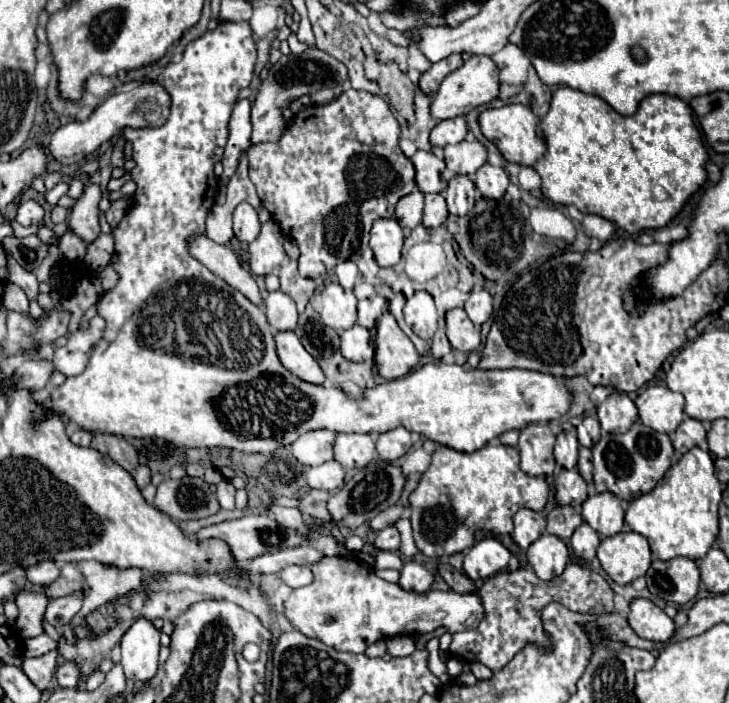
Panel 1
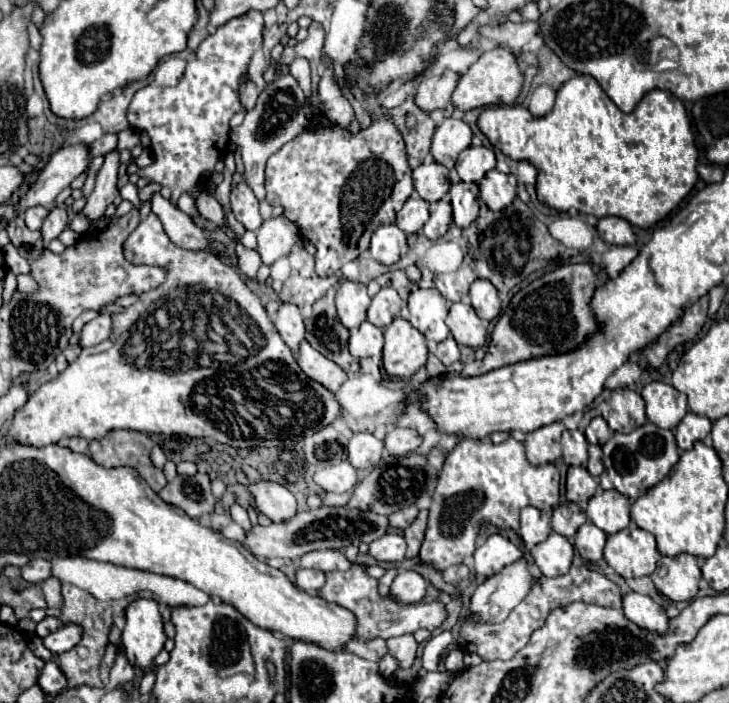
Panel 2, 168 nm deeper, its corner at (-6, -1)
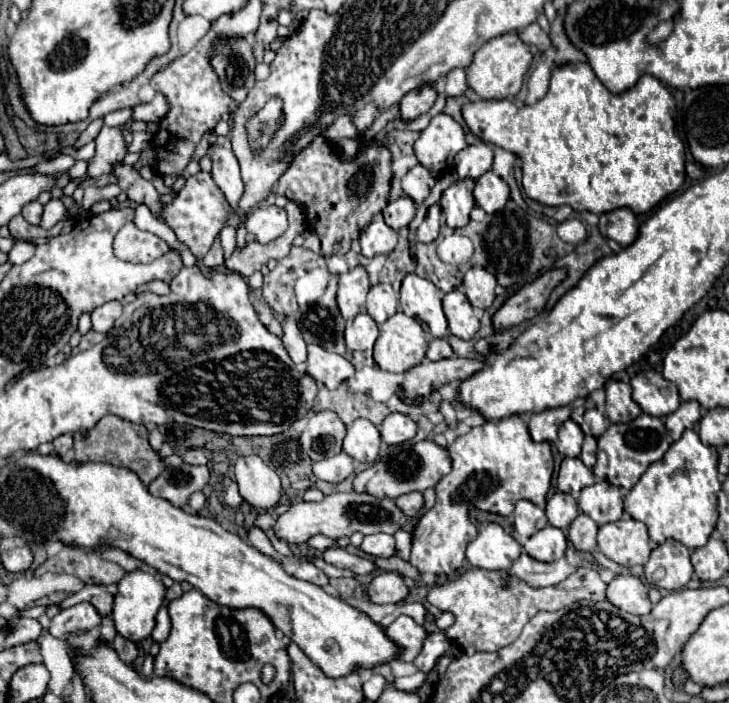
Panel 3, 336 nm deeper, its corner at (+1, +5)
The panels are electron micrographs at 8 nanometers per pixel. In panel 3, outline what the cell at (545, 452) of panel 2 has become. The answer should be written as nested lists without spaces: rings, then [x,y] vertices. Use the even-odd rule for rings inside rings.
[[[570,406],[550,408],[528,418],[528,430],[534,442],[554,442],[558,438],[558,426],[570,418]]]

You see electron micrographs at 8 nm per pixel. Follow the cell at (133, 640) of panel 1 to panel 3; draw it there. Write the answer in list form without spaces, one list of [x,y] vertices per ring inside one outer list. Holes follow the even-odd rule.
[[[134,570],[128,572],[120,582],[118,582],[118,596],[114,598],[114,626],[116,632],[122,634],[126,640],[132,640],[134,644],[142,642],[144,638],[148,638],[156,626],[156,614],[158,608],[164,602],[164,584],[160,580],[156,580],[152,574],[142,572],[142,570]]]

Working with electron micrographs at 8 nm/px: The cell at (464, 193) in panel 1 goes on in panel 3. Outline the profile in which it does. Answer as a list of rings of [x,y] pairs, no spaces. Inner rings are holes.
[[[472,178],[458,180],[450,188],[444,190],[444,194],[440,198],[440,206],[442,206],[442,214],[446,218],[446,224],[450,228],[462,228],[468,224],[470,210],[474,206],[472,190],[474,190]]]

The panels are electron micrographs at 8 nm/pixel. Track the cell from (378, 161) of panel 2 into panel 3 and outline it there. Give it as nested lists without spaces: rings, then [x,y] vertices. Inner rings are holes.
[[[314,136],[312,144],[308,148],[300,150],[296,156],[292,156],[286,172],[280,176],[280,180],[274,184],[272,194],[286,196],[288,200],[300,204],[306,210],[306,220],[310,228],[318,234],[320,238],[320,256],[342,256],[350,250],[352,240],[360,236],[360,232],[374,220],[376,214],[384,210],[384,206],[390,202],[390,192],[392,192],[392,154],[384,144],[376,144],[374,140],[364,144],[362,152],[358,152],[354,158],[346,160],[342,158],[336,148],[324,138],[324,136]]]

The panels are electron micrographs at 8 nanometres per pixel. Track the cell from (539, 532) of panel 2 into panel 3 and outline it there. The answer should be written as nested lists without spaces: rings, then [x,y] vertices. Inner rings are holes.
[[[520,500],[516,502],[514,510],[514,530],[520,538],[530,538],[538,530],[548,526],[548,518],[542,508],[532,504],[530,500]]]

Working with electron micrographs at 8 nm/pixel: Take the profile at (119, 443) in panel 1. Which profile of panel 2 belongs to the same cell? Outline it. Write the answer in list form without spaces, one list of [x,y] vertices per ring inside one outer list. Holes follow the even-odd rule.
[[[111,430],[107,436],[89,442],[89,456],[103,468],[135,468],[141,478],[153,488],[153,492],[159,492],[167,484],[167,480],[163,476],[163,470],[155,468],[149,458],[151,448],[153,440],[149,438],[149,434],[135,430]]]

